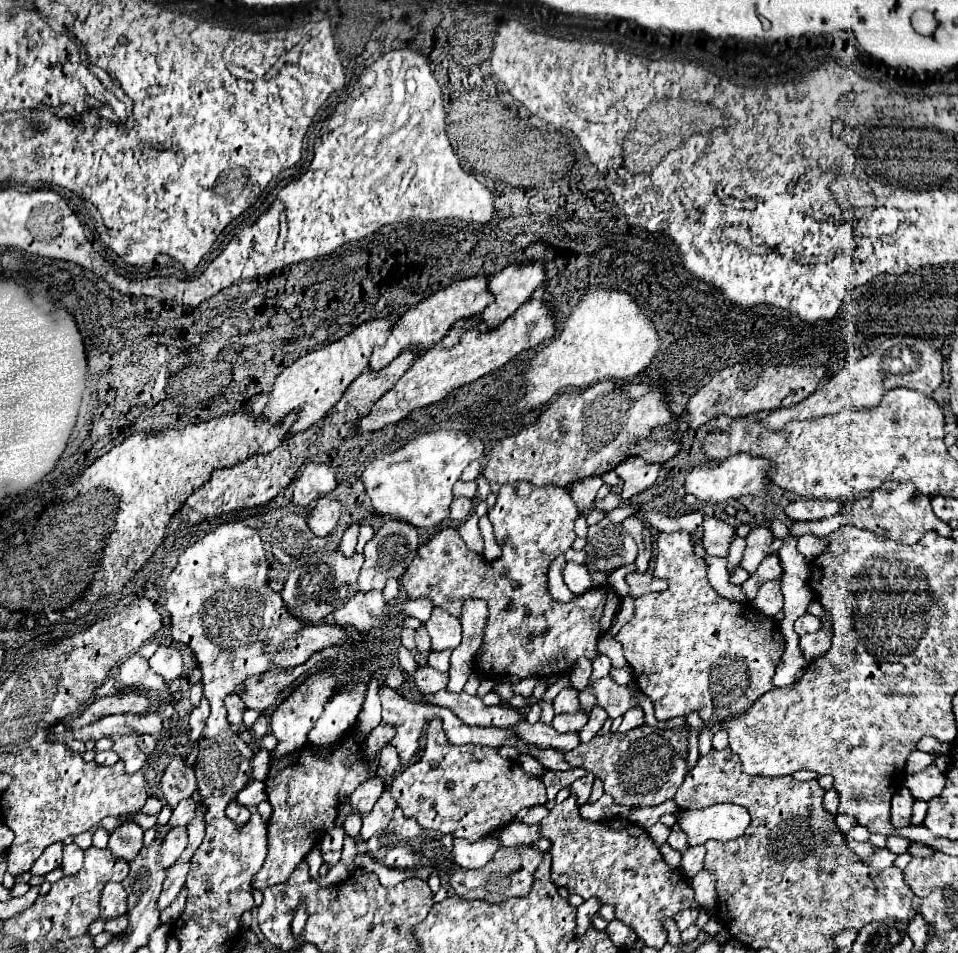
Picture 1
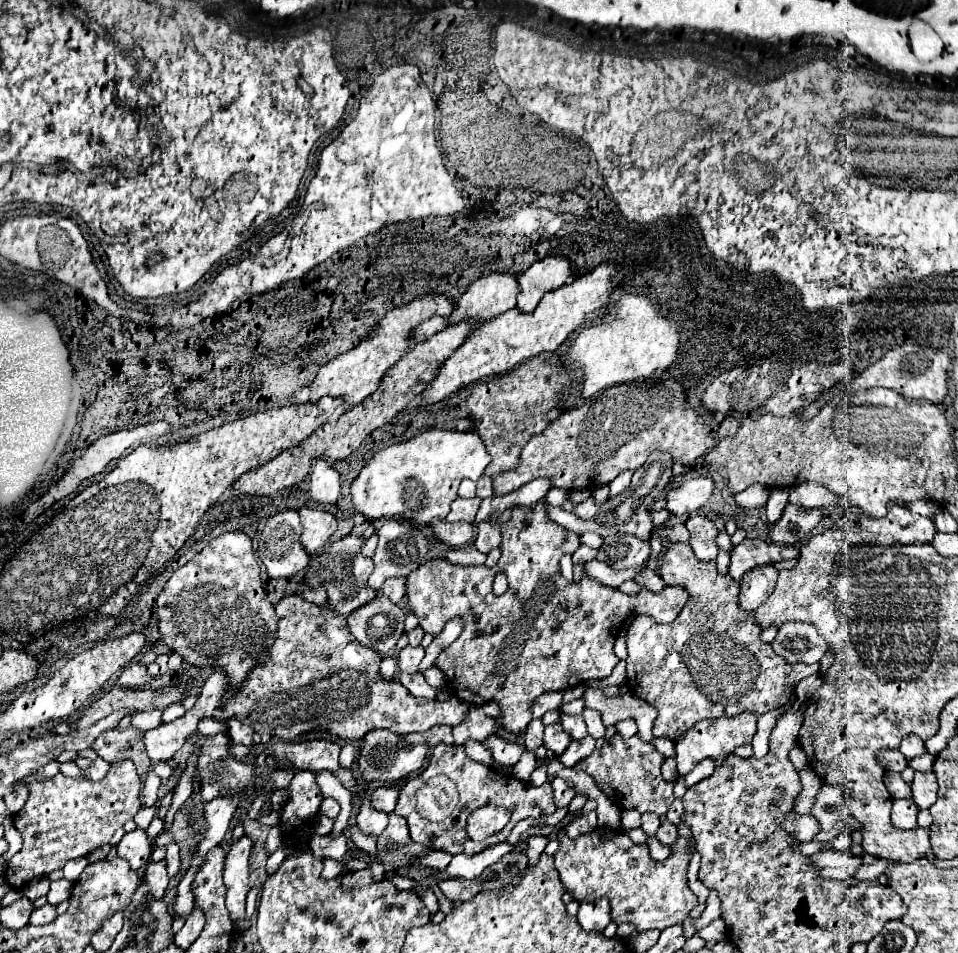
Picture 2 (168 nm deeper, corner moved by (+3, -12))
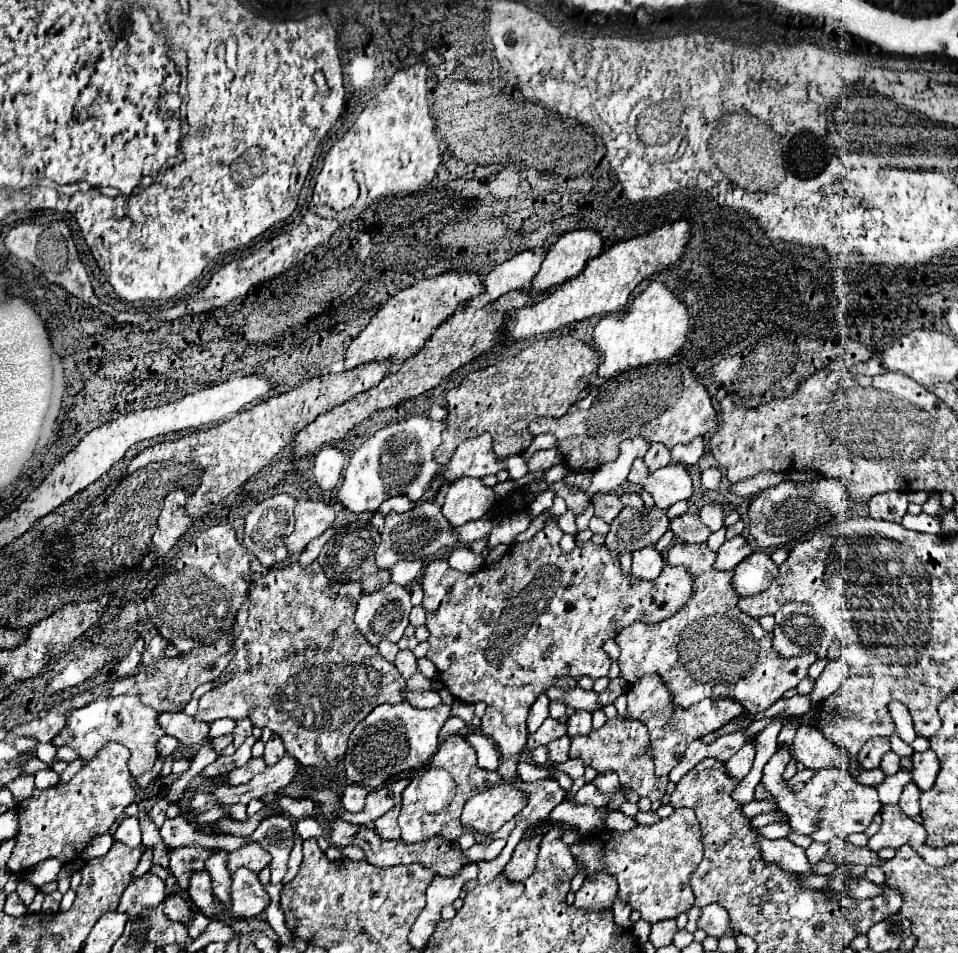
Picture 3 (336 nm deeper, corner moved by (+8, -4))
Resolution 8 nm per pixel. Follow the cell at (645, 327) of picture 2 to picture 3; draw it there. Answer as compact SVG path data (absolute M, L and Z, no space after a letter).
M659 281L649 283L645 291L631 299L623 313L605 315L593 327L593 347L599 349L603 355L603 363L599 365L597 375L611 379L623 371L671 359L685 343L687 321L689 313L685 305L677 301L663 283Z

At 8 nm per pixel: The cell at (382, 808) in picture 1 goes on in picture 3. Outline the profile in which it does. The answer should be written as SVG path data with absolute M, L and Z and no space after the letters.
M349 785L341 797L341 803L347 811L351 813L359 813L363 811L365 807L365 795L367 795L367 789L361 787L361 785Z

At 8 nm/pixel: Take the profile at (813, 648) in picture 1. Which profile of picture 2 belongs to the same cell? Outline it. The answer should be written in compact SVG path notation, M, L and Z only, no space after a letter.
M672 543L672 545L666 549L666 553L662 555L662 563L660 563L660 577L664 579L666 585L680 585L680 587L688 589L690 601L688 601L688 605L684 607L684 613L680 613L680 617L676 617L676 621L674 621L674 623L668 623L668 625L660 625L660 623L656 623L656 621L654 621L652 617L648 617L648 615L638 615L638 617L634 617L634 621L630 623L628 635L626 635L626 647L628 647L628 659L626 659L628 677L626 677L626 685L628 685L630 693L638 695L640 699L648 701L650 705L654 705L654 707L658 709L658 717L656 717L656 721L654 721L654 737L666 737L666 739L674 739L674 741L676 741L676 737L684 735L696 721L702 721L702 719L718 719L718 717L734 717L734 715L740 715L740 713L744 713L744 711L752 711L752 713L756 713L756 715L760 717L760 715L764 715L764 713L780 707L782 703L786 703L786 701L792 697L796 685L798 685L802 679L806 679L806 677L810 677L810 675L819 674L818 669L820 669L820 665L818 665L818 663L814 663L814 665L804 665L804 663L800 663L800 665L788 665L786 661L780 661L780 657L776 657L772 645L770 645L770 643L764 643L764 641L760 639L760 625L756 623L754 611L744 611L744 609L738 607L738 581L732 579L730 575L720 575L718 569L716 569L716 561L706 561L706 563L704 563L704 561L698 561L696 555L692 553L692 547L690 547L688 543Z

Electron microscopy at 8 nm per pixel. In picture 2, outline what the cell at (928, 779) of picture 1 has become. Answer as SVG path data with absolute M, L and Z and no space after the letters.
M918 771L912 781L912 801L918 805L918 809L928 809L936 801L938 793L938 781L934 771Z

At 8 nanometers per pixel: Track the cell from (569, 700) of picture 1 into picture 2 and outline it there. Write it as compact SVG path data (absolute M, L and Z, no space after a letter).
M562 713L560 725L564 727L564 731L566 731L572 739L584 739L584 737L588 735L586 723L584 723L584 719L582 719L580 715L566 715L566 713Z

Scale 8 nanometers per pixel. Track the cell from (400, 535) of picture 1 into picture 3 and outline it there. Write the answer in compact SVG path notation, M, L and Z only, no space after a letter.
M421 501L407 513L387 513L385 515L385 529L381 531L381 545L375 553L375 561L379 569L389 569L399 561L413 561L413 559L431 559L443 547L453 547L457 537L449 533L451 523L441 515L441 507L433 501Z

